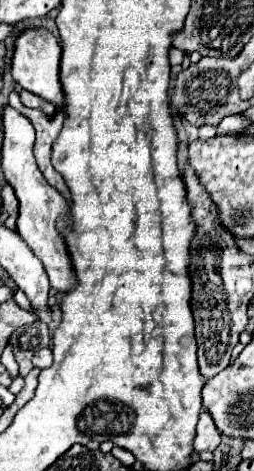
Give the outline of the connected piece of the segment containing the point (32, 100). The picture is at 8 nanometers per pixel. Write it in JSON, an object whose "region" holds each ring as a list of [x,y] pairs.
{"region":[[[20,91],[20,99],[22,99],[22,103],[24,103],[26,107],[40,109],[40,111],[44,111],[44,113],[48,113],[48,115],[50,115],[50,113],[56,113],[56,107],[54,107],[52,103],[40,99],[38,95],[34,95],[34,93],[30,93],[30,91]]]}

